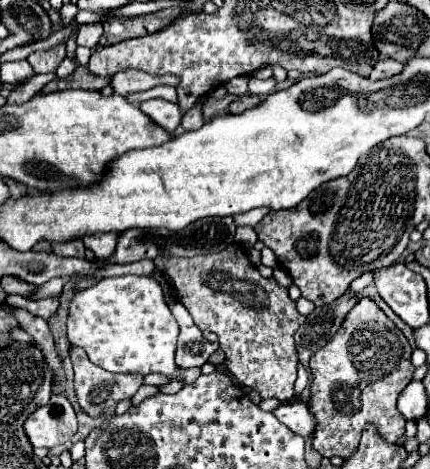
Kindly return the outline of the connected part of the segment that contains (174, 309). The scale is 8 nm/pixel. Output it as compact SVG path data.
M171 301L169 309L179 323L179 337L177 337L177 355L175 361L179 367L201 367L207 363L209 355L219 349L217 343L207 341L199 327L193 323L189 311L179 303Z

